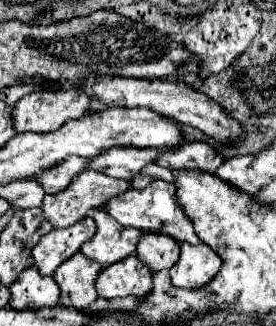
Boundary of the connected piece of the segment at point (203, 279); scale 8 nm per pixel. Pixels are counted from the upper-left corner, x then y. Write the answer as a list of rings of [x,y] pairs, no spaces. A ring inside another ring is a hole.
[[[180,242],[180,260],[170,268],[170,278],[172,278],[172,284],[176,288],[188,288],[188,290],[198,290],[202,286],[206,286],[220,270],[222,266],[222,260],[218,258],[218,254],[214,250],[210,250],[206,244],[188,244],[188,242]]]

